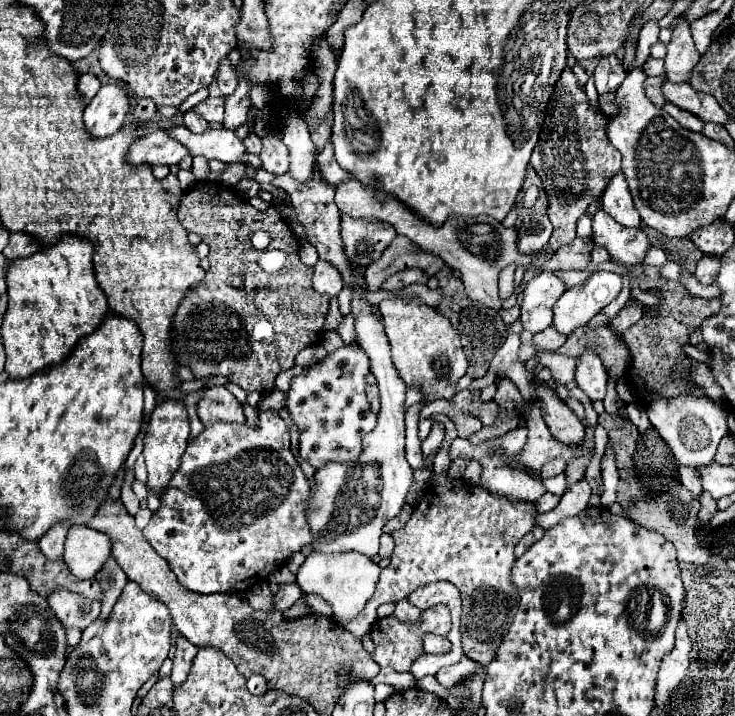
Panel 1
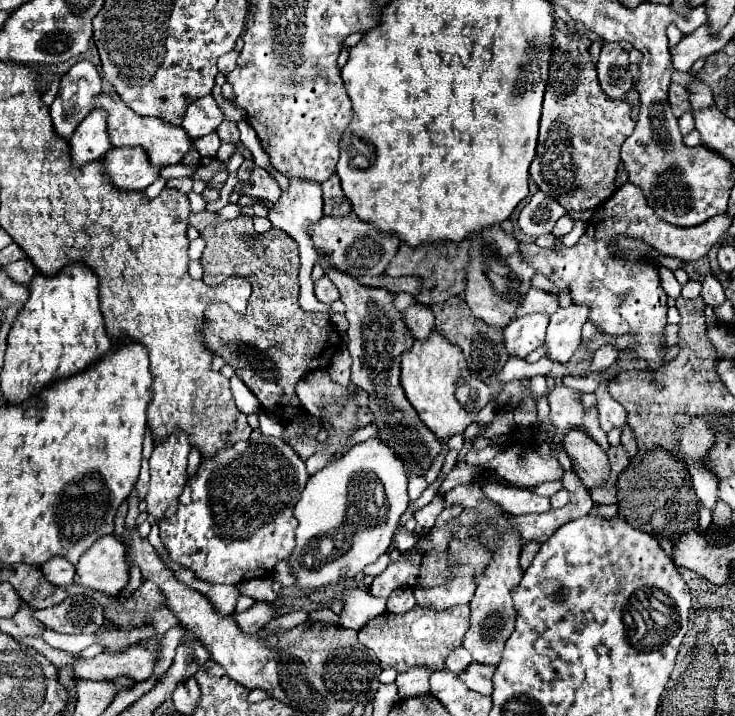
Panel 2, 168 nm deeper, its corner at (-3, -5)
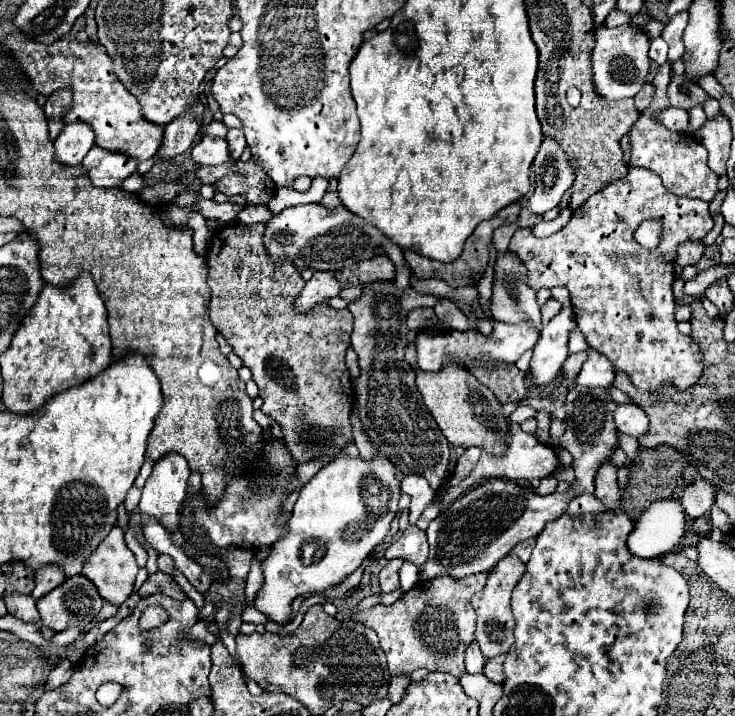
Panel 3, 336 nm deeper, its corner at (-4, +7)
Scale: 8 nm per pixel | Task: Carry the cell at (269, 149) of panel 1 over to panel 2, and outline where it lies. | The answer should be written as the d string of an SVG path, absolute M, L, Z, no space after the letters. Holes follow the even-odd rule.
M255 168L251 172L251 178L245 182L247 188L241 188L239 194L243 196L253 196L257 200L263 202L277 202L277 198L281 196L281 188L277 184L277 180L263 168Z

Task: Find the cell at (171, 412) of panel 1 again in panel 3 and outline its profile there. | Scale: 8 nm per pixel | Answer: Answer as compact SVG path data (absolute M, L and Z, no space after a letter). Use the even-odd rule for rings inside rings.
M164 454L146 480L140 498L142 516L154 516L166 530L178 530L178 510L186 498L190 468L184 456Z

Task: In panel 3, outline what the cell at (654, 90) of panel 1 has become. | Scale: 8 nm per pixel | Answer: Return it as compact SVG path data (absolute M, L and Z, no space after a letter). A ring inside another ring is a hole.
M672 76L672 82L668 86L668 98L674 108L690 110L696 104L702 104L702 100L706 100L706 96L708 94L702 88L698 88L698 84L694 84L692 80L688 80L684 76Z

